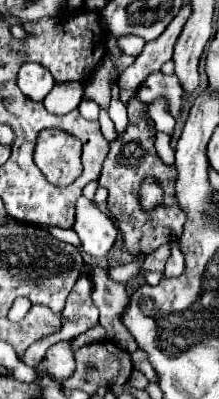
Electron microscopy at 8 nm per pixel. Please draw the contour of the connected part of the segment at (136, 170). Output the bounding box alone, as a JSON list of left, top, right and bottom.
[101,96,185,258]

